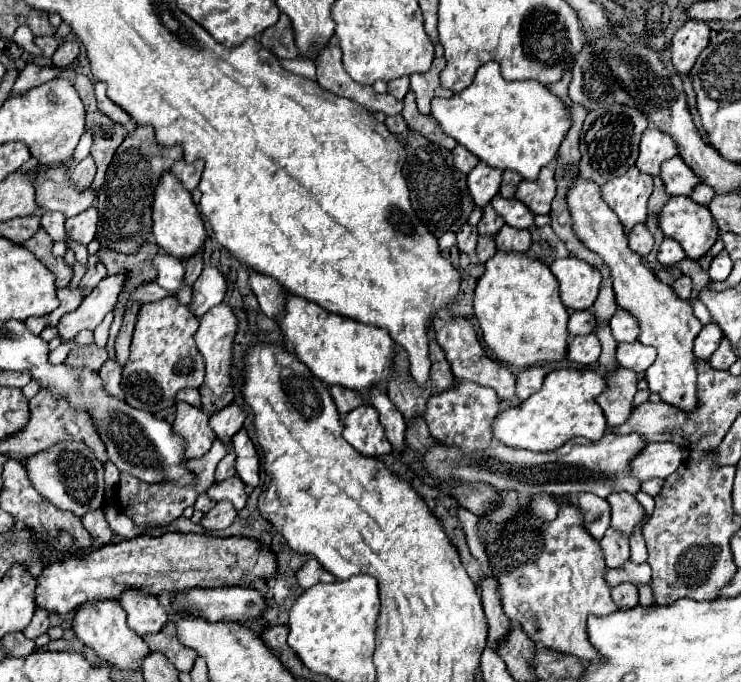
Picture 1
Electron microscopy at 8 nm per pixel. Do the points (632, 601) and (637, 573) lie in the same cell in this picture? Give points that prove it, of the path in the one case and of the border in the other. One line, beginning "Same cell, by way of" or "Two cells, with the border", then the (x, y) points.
Two cells, with the border (612, 587), (618, 586), (623, 582), (632, 582), (632, 585), (638, 586)

